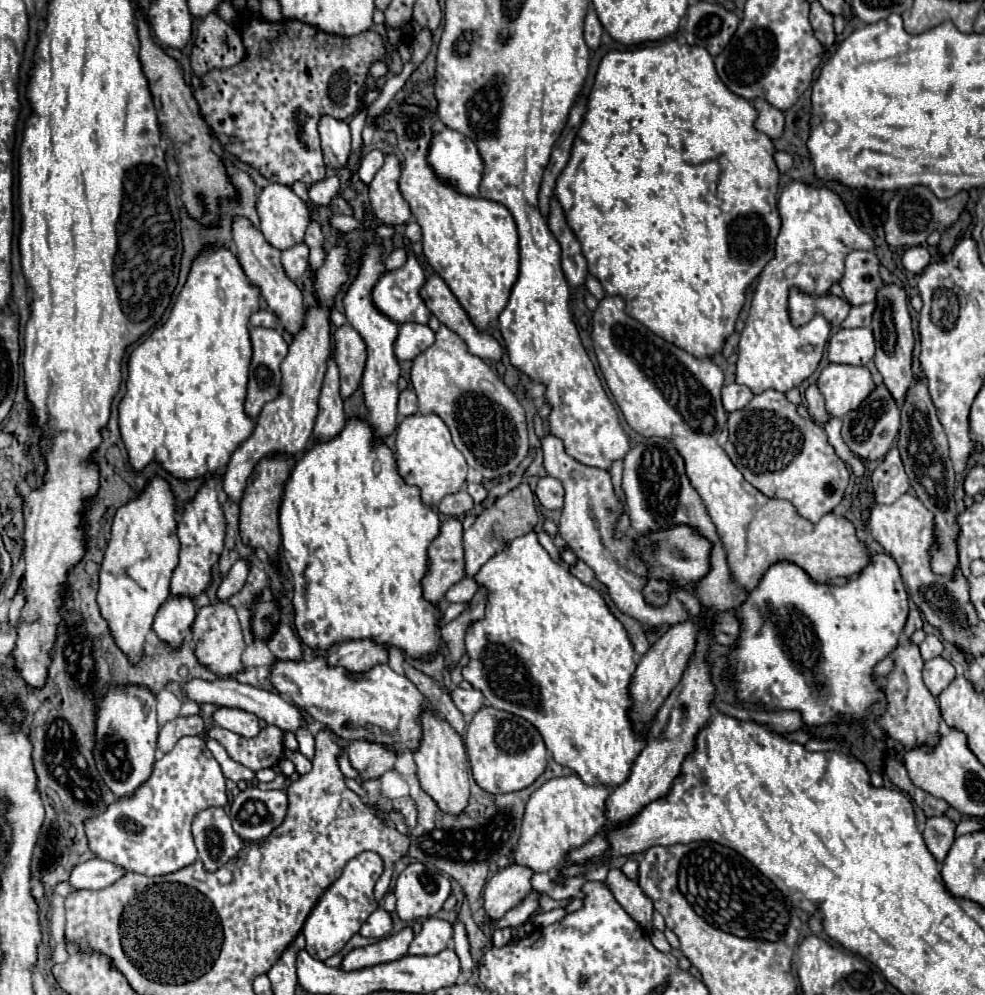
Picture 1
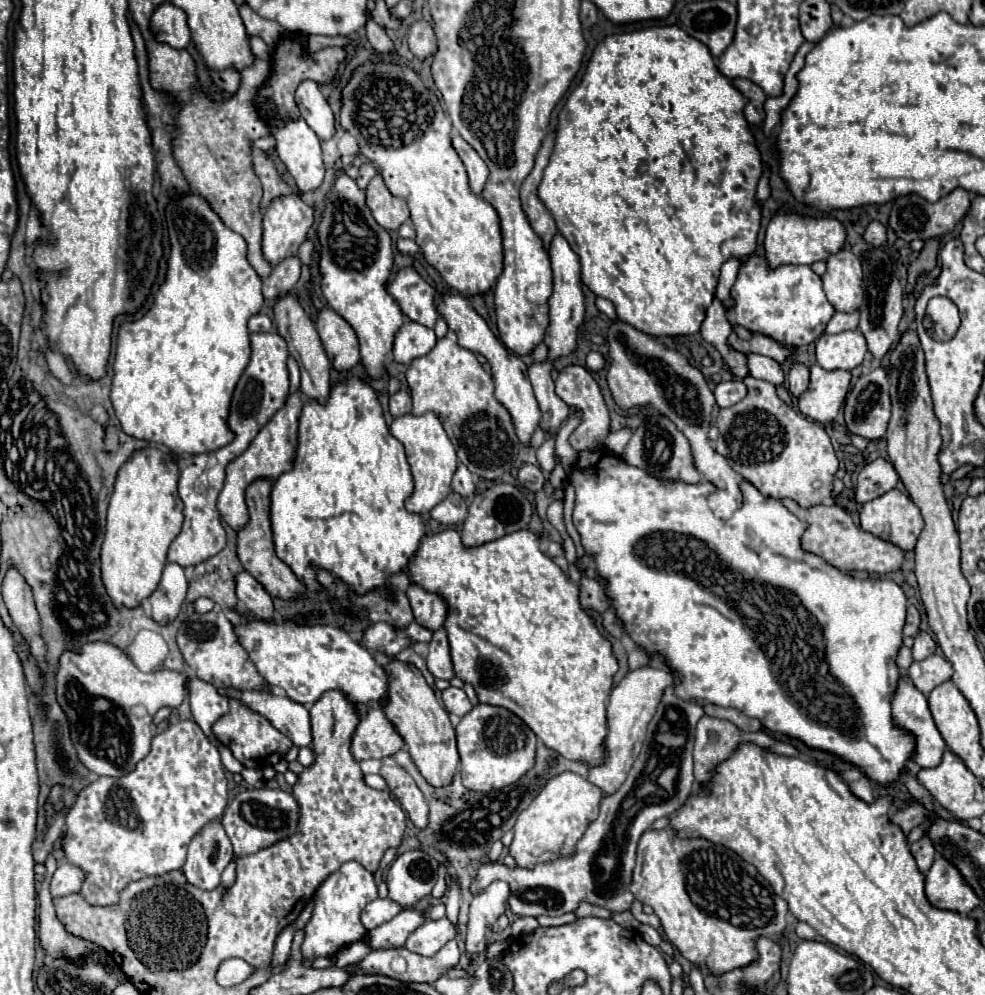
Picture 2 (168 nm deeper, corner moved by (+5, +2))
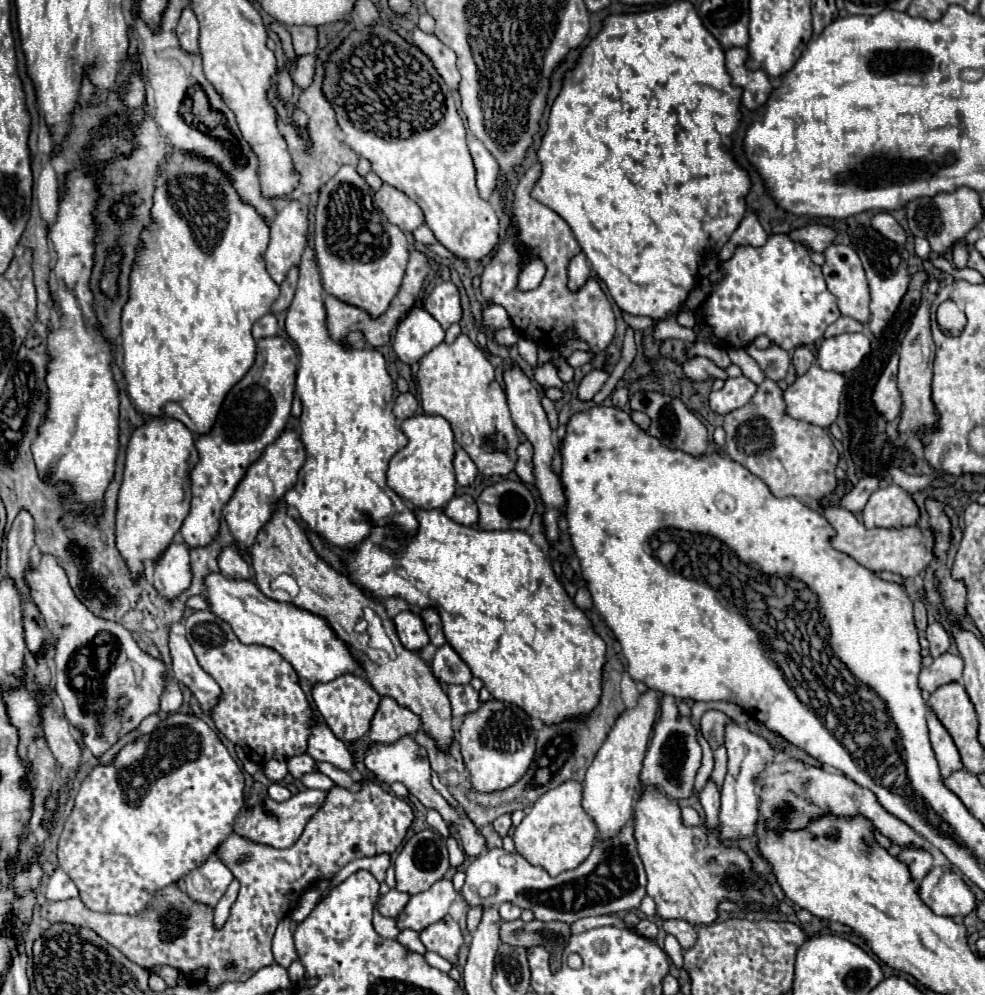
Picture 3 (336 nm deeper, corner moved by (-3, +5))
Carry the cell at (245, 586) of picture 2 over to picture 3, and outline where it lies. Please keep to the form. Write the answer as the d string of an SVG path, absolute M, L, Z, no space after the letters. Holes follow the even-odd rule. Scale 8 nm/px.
M232 546L222 548L222 552L218 554L218 566L220 566L220 572L224 572L226 576L250 578L248 576L248 564L244 562L244 558Z

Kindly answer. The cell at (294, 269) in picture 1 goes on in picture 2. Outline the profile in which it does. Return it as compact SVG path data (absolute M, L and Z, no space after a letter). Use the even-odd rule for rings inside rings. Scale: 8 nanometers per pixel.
M296 255L282 259L274 267L272 275L264 281L264 289L262 289L264 297L266 299L276 299L276 297L288 293L296 285L296 281L300 279L300 267L302 267L302 263Z

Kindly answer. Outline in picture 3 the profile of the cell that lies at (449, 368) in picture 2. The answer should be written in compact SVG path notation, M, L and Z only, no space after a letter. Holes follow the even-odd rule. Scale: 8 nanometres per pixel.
M464 334L452 344L440 344L422 360L416 374L420 400L426 414L442 416L450 422L454 440L466 450L482 476L506 476L516 464L516 426L510 418L506 394L494 380L494 368L486 354Z

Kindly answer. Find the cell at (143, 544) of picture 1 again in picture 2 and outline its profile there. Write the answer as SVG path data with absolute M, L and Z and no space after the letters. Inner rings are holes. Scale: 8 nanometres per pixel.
M160 449L138 451L118 471L108 505L108 523L102 543L102 583L114 607L136 609L156 591L166 565L166 553L180 533L184 515L178 497L178 467Z

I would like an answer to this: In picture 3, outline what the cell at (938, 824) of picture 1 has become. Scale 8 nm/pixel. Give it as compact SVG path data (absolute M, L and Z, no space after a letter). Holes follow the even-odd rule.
M906 848L898 854L898 860L902 860L908 870L910 870L910 878L918 884L922 882L922 878L928 874L928 870L932 868L932 854L926 848Z

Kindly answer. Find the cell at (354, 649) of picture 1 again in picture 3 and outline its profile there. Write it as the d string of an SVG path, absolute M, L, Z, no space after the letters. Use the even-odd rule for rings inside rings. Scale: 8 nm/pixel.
M404 610L404 612L400 612L400 614L394 618L394 624L396 624L396 628L398 628L398 638L400 638L400 642L402 642L408 650L418 652L418 650L422 650L422 648L430 642L420 614L414 614L414 612L410 612L410 610Z

